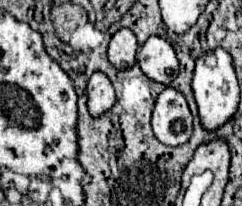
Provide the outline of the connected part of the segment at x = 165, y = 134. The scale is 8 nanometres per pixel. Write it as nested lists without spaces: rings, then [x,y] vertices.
[[[167,87],[157,97],[151,115],[151,127],[155,137],[169,147],[183,145],[191,137],[193,117],[185,97],[179,91]]]

